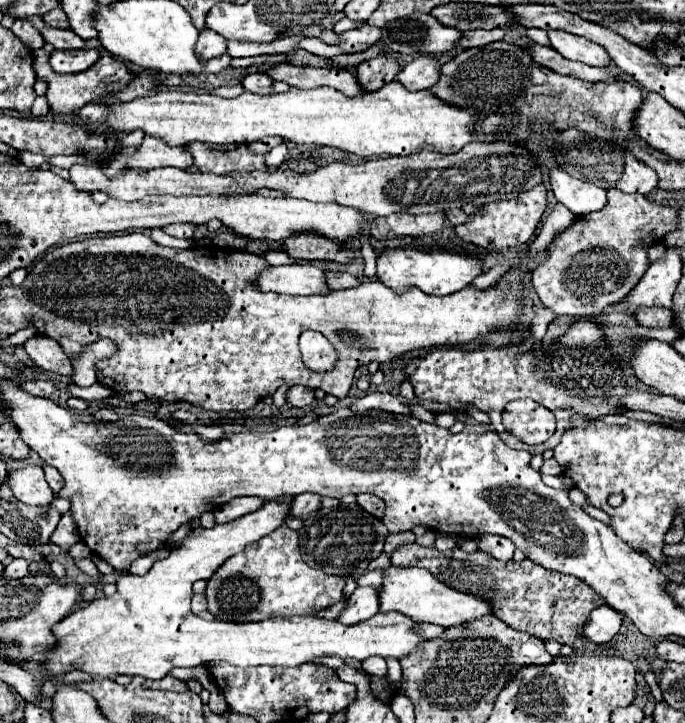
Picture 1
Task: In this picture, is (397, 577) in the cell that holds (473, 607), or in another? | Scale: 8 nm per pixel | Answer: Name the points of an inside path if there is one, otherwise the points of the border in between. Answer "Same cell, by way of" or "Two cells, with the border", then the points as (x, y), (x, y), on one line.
Same cell, by way of (432, 598)

